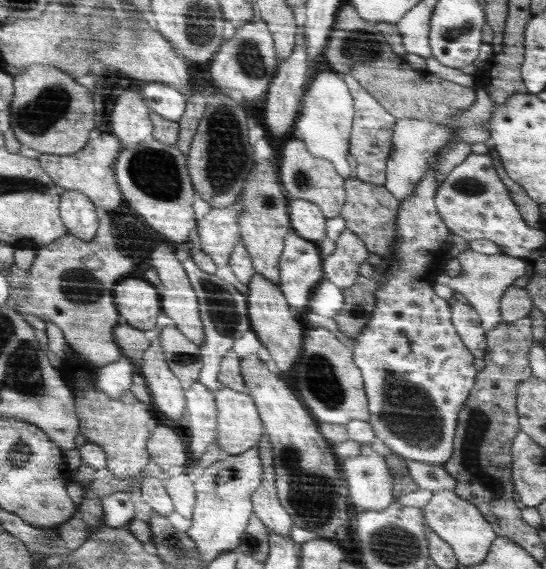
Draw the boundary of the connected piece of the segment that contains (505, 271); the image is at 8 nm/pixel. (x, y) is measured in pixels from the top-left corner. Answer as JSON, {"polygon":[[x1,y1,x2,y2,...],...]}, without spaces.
{"polygon":[[469,247,460,252,456,258,462,264,462,274,454,277,443,275,440,279,449,288,459,292,461,296,465,296,471,306,478,312,482,327,489,333,500,324,499,302,509,285,513,285,517,277,524,275,525,261,524,259,504,255,501,252,496,255,484,255,471,250]]}

